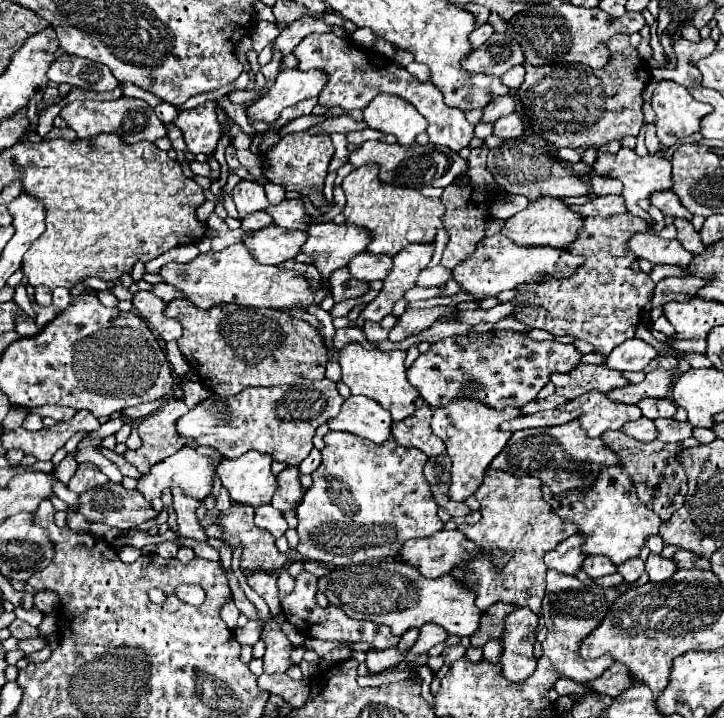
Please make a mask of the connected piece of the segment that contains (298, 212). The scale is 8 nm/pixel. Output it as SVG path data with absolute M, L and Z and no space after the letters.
M284 199L278 205L270 205L266 211L272 215L274 223L284 229L306 231L306 227L310 227L310 223L314 223L312 219L308 219L302 199L290 199L290 201Z

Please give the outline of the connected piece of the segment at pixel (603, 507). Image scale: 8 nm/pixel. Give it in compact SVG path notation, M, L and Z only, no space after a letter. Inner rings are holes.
M604 467L602 475L590 487L590 491L570 491L558 501L562 507L556 509L556 513L566 521L574 521L580 529L580 535L586 537L582 549L586 553L606 555L616 565L638 557L640 549L644 547L644 539L658 533L658 527L662 523L662 519L636 497L632 479L626 475L624 467Z

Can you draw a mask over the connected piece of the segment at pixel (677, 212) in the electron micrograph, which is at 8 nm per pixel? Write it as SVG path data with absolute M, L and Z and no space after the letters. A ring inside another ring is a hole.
M662 191L650 197L650 203L656 205L664 215L672 215L672 217L684 217L686 221L692 221L692 213L686 211L686 207L682 207L680 199L672 193L672 191Z

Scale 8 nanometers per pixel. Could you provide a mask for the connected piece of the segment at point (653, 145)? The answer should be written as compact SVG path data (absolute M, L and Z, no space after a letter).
M648 123L648 125L646 125L646 147L648 147L650 153L658 153L658 149L660 149L660 141L658 141L658 137L656 137L656 127L654 127L654 123Z

